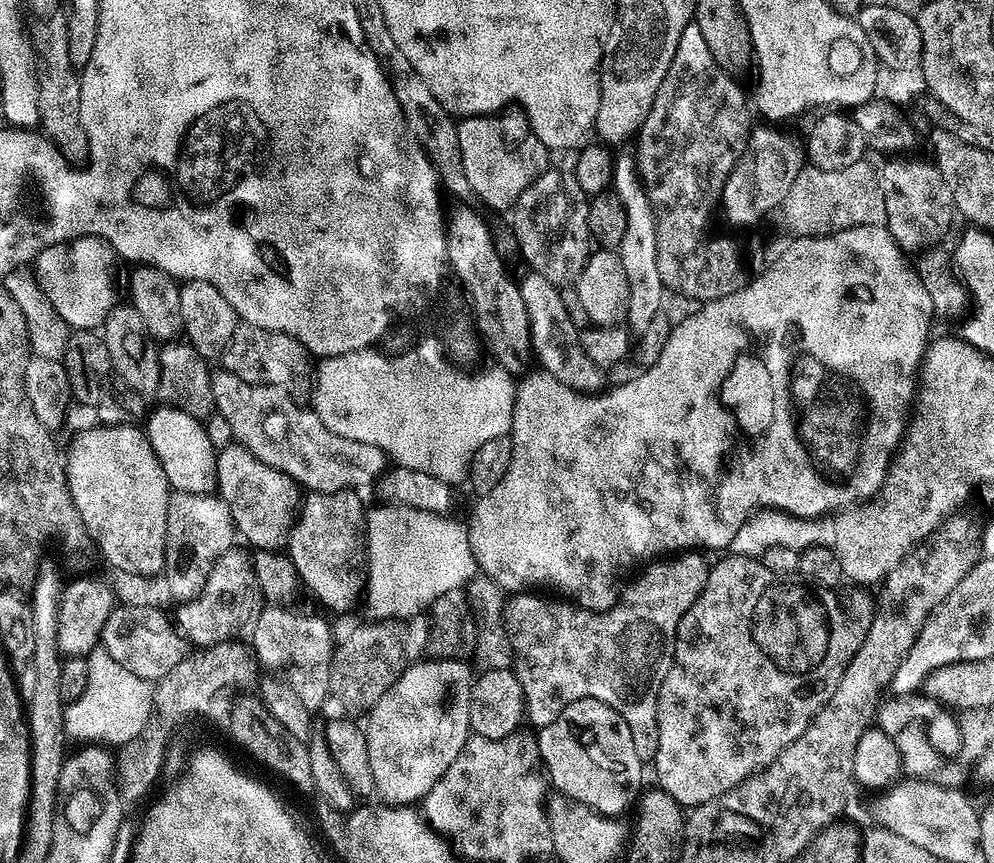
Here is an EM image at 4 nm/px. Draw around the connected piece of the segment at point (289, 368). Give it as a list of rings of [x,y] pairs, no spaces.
[[[237,323],[234,330],[234,338],[230,338],[230,346],[220,355],[219,363],[223,371],[234,374],[251,384],[269,384],[284,388],[291,396],[304,398],[311,393],[314,383],[314,360],[309,352],[305,350],[294,338],[290,338],[281,332],[274,330],[262,330],[262,326],[253,324]]]

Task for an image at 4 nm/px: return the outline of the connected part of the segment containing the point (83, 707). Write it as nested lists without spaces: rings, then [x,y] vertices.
[[[99,644],[87,657],[89,681],[82,696],[67,705],[64,712],[64,731],[76,742],[100,742],[108,746],[121,746],[137,740],[149,727],[154,714],[155,689],[153,683],[139,678],[124,666],[119,665]]]

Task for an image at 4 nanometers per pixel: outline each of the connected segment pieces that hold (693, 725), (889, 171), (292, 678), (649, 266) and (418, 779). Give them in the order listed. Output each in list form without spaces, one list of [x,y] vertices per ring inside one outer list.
[[[725,555],[725,560],[713,563],[708,569],[706,586],[702,594],[682,614],[682,622],[678,622],[676,631],[676,651],[672,662],[670,674],[662,682],[662,690],[658,694],[658,750],[654,767],[656,767],[655,783],[672,798],[679,802],[685,810],[697,808],[702,802],[710,802],[738,786],[746,778],[758,774],[766,766],[794,742],[794,738],[802,738],[802,730],[810,726],[810,722],[830,702],[834,690],[838,690],[838,682],[842,682],[842,674],[846,674],[846,666],[850,666],[850,658],[858,654],[858,646],[862,646],[866,638],[866,630],[870,630],[872,613],[874,611],[873,597],[868,597],[864,590],[852,590],[856,592],[844,592],[845,590],[833,590],[831,588],[817,588],[809,586],[796,578],[779,576],[770,570],[766,570],[763,559],[750,556]]]
[[[896,154],[885,160],[888,161],[879,165],[876,177],[886,206],[886,226],[894,242],[908,254],[919,254],[939,245],[951,230],[952,219],[958,216],[946,178],[942,178],[935,163],[928,158],[915,160],[912,154]]]
[[[265,606],[258,614],[250,647],[259,663],[279,674],[307,708],[319,710],[332,692],[332,628],[312,612],[295,612],[289,606]]]
[[[624,152],[615,157],[616,169],[612,179],[612,188],[622,198],[622,206],[626,206],[626,235],[622,237],[618,255],[622,262],[622,270],[626,270],[626,282],[630,282],[630,306],[628,307],[627,325],[633,333],[639,334],[650,326],[650,318],[654,314],[665,311],[664,295],[666,289],[662,282],[662,274],[658,274],[658,240],[656,229],[656,211],[653,208],[648,191],[640,178],[640,169],[635,155]]]
[[[421,658],[409,665],[366,716],[366,742],[370,746],[370,766],[374,769],[376,792],[384,799],[381,801],[392,806],[412,806],[422,800],[430,786],[434,786],[442,774],[446,774],[450,762],[458,758],[472,732],[470,698],[474,679],[473,665],[468,665],[468,660],[464,658],[428,659]]]

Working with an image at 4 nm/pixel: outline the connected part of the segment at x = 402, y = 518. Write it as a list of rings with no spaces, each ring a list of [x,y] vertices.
[[[380,502],[377,508],[369,507],[366,512],[366,587],[362,593],[363,607],[368,607],[376,618],[409,618],[427,613],[431,609],[432,604],[438,598],[442,598],[442,594],[446,594],[446,590],[454,590],[455,588],[464,588],[468,583],[478,575],[476,566],[476,556],[472,552],[472,543],[468,541],[468,529],[464,524],[460,525],[454,520],[448,520],[445,515],[435,512],[427,512],[426,510],[418,510],[410,506],[402,506],[401,504],[393,504],[391,502]]]

